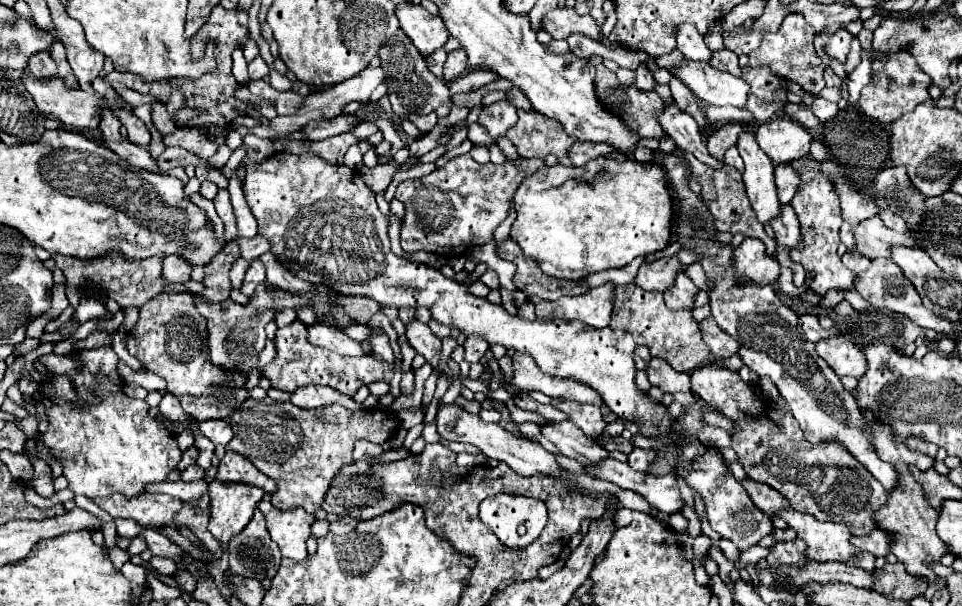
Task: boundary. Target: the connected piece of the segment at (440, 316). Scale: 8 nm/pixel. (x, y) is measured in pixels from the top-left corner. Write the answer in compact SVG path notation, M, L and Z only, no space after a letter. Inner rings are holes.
M275 153L261 163L249 161L247 175L245 175L245 199L259 223L259 235L271 243L271 253L295 277L309 281L313 285L325 285L341 295L371 297L381 307L395 307L395 309L427 307L431 311L431 317L449 329L457 329L465 335L481 335L491 345L499 343L505 349L527 353L537 361L543 373L557 375L557 377L573 377L575 381L593 387L601 395L605 405L617 417L623 417L635 423L641 421L639 423L641 435L653 437L659 443L665 441L665 437L669 437L669 429L673 429L675 419L667 415L661 403L653 401L649 395L645 395L643 391L635 387L635 381L633 381L635 363L631 357L635 349L635 341L633 337L629 337L629 333L615 331L611 327L597 329L581 321L569 321L569 319L529 321L519 315L507 313L503 305L491 303L485 297L477 297L469 293L469 287L465 283L445 277L439 269L433 269L433 267L427 267L415 261L405 261L403 257L393 255L389 247L389 237L387 237L389 219L379 211L373 189L363 183L361 173L357 169L351 169L345 165L337 165L337 167L329 165L327 161L311 153L303 153L303 155Z

